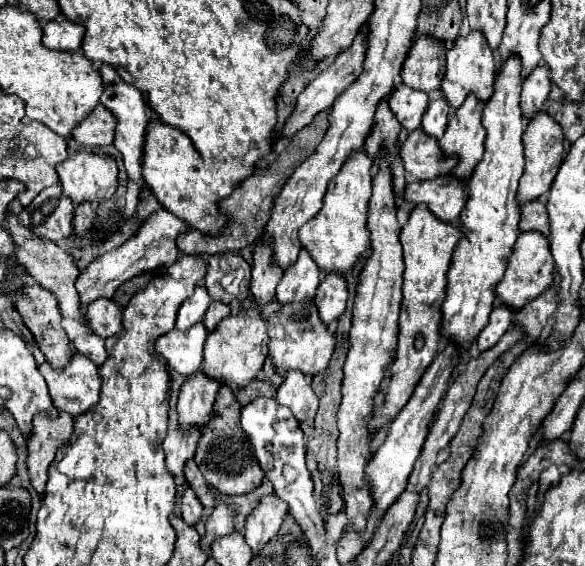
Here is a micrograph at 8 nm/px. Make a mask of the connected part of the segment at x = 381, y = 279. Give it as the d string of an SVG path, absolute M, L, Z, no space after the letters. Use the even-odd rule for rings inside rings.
M382 97L378 109L374 113L372 131L366 137L364 149L370 157L376 157L378 171L372 177L372 197L368 207L368 231L370 231L370 253L366 257L364 269L360 273L356 285L356 299L352 309L352 327L348 333L350 351L344 363L344 379L342 379L342 403L338 409L338 479L342 485L342 499L346 503L346 517L352 521L356 529L366 527L366 517L372 509L372 497L368 493L368 483L364 481L364 467L370 459L370 443L372 435L368 435L368 419L372 417L374 395L380 391L384 381L384 371L394 359L396 339L398 339L398 315L400 315L400 301L402 301L402 245L398 243L400 225L396 221L396 195L404 191L404 167L400 165L398 157L398 133L400 123L392 115L388 107L388 97ZM388 149L388 159L386 151ZM392 165L392 171L390 171ZM392 173L396 175L392 187Z

